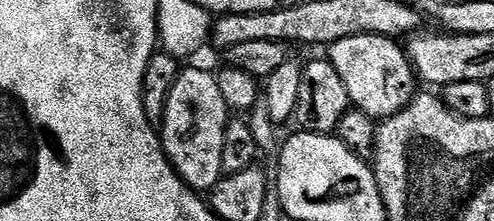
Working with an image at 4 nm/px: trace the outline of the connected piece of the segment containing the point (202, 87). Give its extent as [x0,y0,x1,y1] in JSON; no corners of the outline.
[159,68,230,191]

